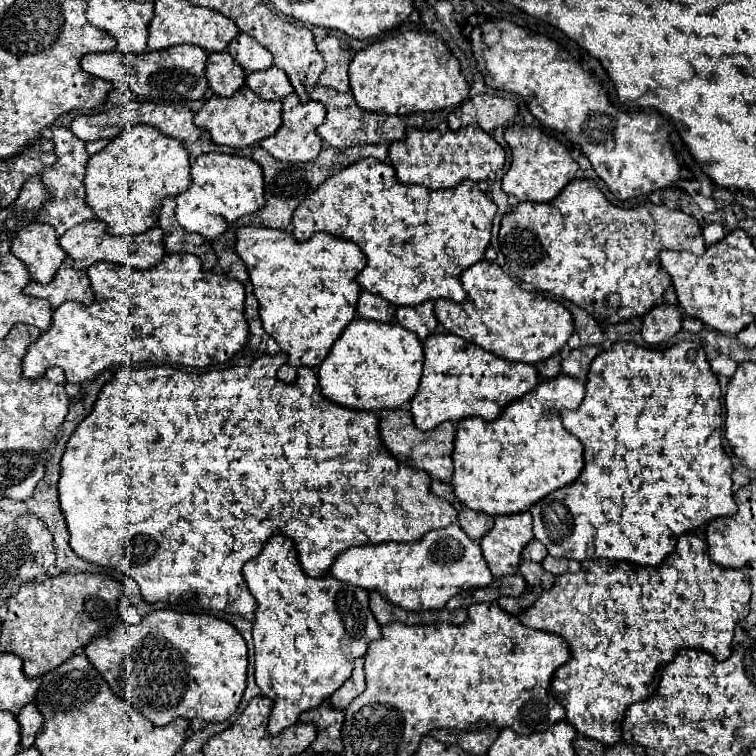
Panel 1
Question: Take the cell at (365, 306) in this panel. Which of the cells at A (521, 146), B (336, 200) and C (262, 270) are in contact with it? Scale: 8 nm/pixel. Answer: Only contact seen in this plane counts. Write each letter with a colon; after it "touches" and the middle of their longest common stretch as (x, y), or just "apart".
A: apart
B: touches (380, 297)
C: touches (356, 303)

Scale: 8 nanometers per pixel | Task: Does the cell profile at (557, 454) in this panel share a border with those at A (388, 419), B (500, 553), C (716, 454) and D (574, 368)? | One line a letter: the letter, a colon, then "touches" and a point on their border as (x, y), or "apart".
A: touches (452, 452)
B: touches (511, 513)
C: touches (576, 439)
D: touches (572, 377)

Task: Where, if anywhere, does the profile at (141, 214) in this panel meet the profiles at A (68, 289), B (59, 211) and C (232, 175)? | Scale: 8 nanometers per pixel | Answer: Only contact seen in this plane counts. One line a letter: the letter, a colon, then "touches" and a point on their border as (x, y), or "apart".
A: apart
B: touches (85, 191)
C: touches (190, 179)

